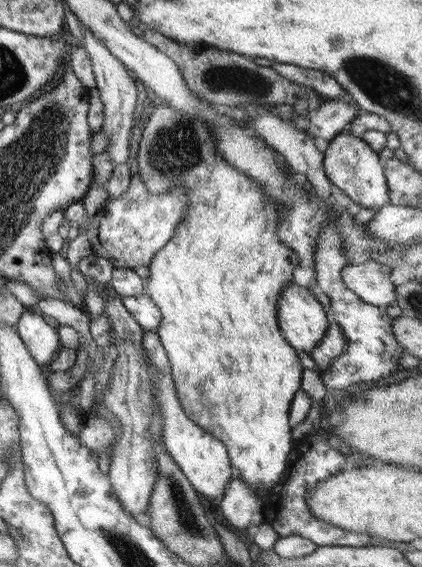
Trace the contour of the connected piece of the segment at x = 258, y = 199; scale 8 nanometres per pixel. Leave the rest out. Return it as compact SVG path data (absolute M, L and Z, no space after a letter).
M166 103L156 107L156 111L148 117L148 123L144 127L144 135L140 139L140 149L138 149L138 172L140 172L140 176L142 176L150 194L162 194L162 192L170 190L172 186L180 184L180 186L187 187L187 196L190 200L190 209L188 209L189 213L186 213L186 219L176 227L172 239L166 243L166 246L152 257L152 261L148 265L150 275L145 280L145 293L152 298L162 314L161 324L156 333L170 362L178 401L183 407L184 413L194 423L197 423L198 427L202 427L204 431L208 431L221 443L224 443L235 474L239 475L248 485L248 488L256 493L260 489L270 490L286 476L287 466L293 456L295 447L292 441L293 427L288 424L288 417L292 399L294 399L295 393L301 389L302 372L304 370L304 367L300 364L298 352L284 339L283 331L278 327L278 296L288 284L293 283L292 273L300 263L298 255L286 245L283 245L280 237L278 237L278 224L280 224L280 216L282 215L280 215L274 199L270 199L252 177L240 173L236 167L232 167L218 153L214 137L212 137L212 127L210 127L208 121L204 121L196 115L182 114Z

